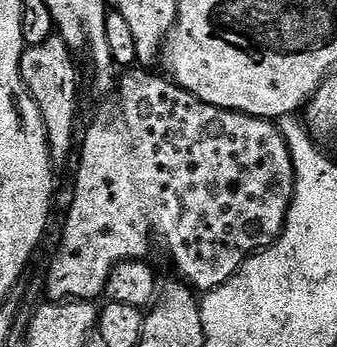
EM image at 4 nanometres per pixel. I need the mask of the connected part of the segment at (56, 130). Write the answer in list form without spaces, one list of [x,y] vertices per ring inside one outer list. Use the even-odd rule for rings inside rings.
[[[53,34],[43,45],[26,47],[21,53],[21,79],[25,82],[25,88],[31,93],[39,113],[43,117],[43,125],[49,142],[49,157],[54,168],[60,169],[69,158],[75,155],[75,144],[79,139],[79,127],[77,131],[77,63],[75,52],[63,41],[63,37]]]

